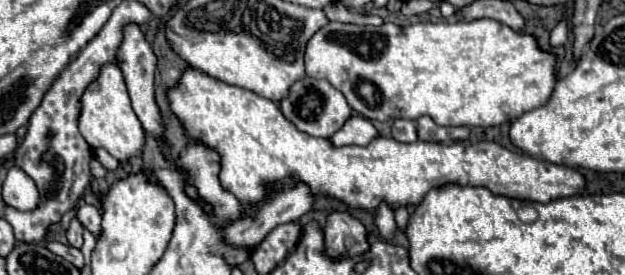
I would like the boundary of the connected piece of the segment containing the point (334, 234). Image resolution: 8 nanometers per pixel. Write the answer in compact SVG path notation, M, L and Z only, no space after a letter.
M332 211L324 225L326 251L332 257L352 257L368 249L364 225L346 211Z

